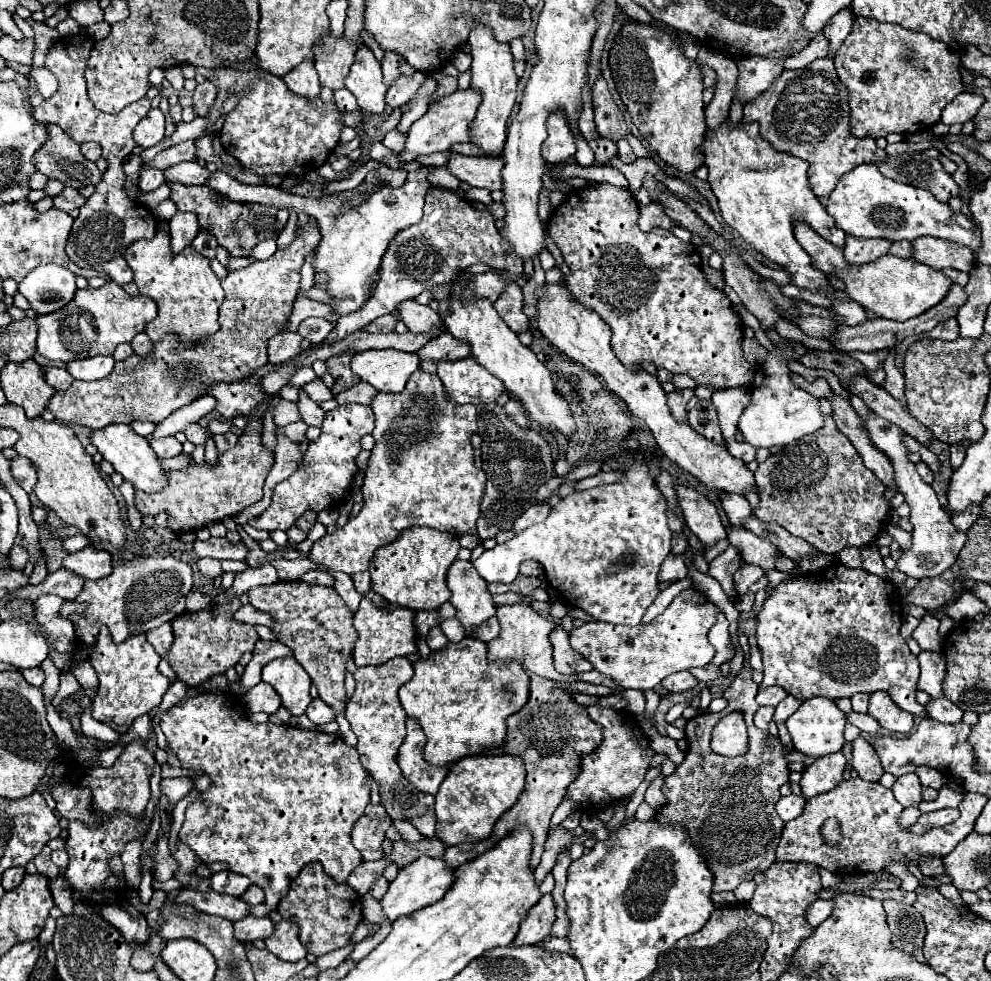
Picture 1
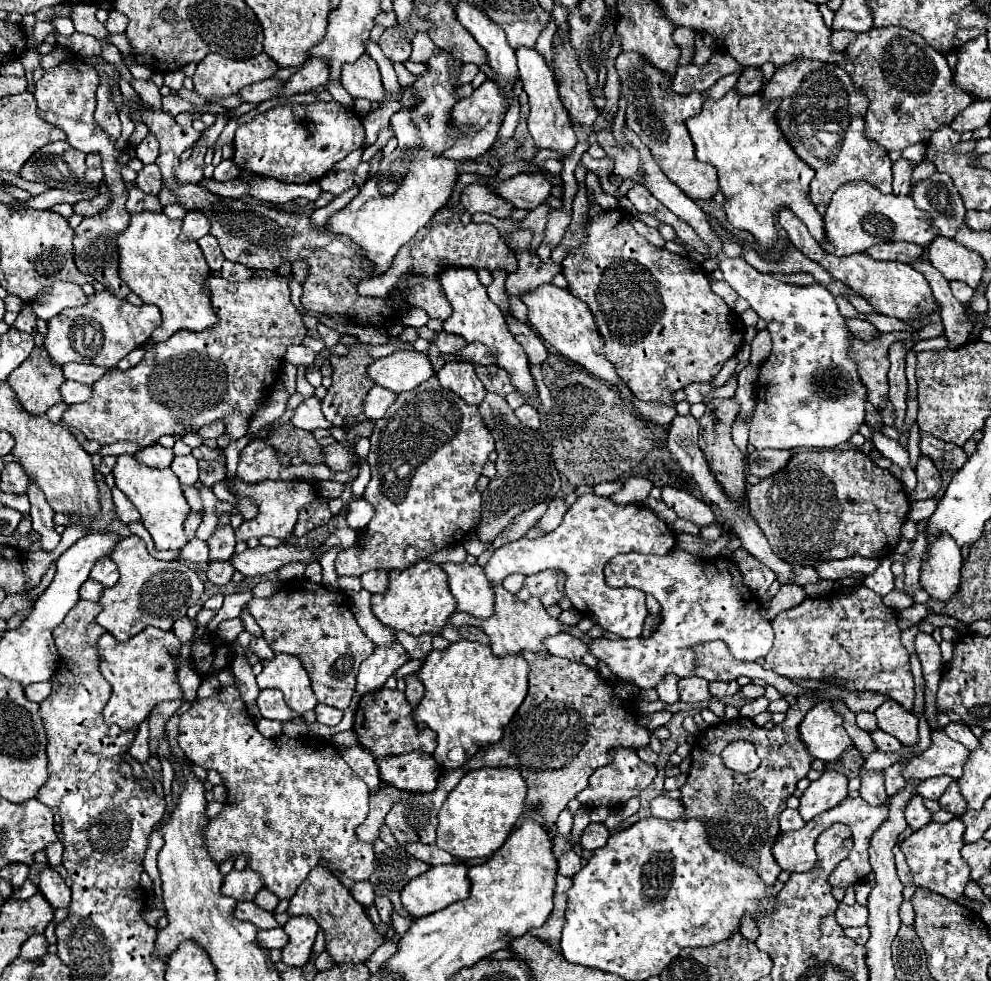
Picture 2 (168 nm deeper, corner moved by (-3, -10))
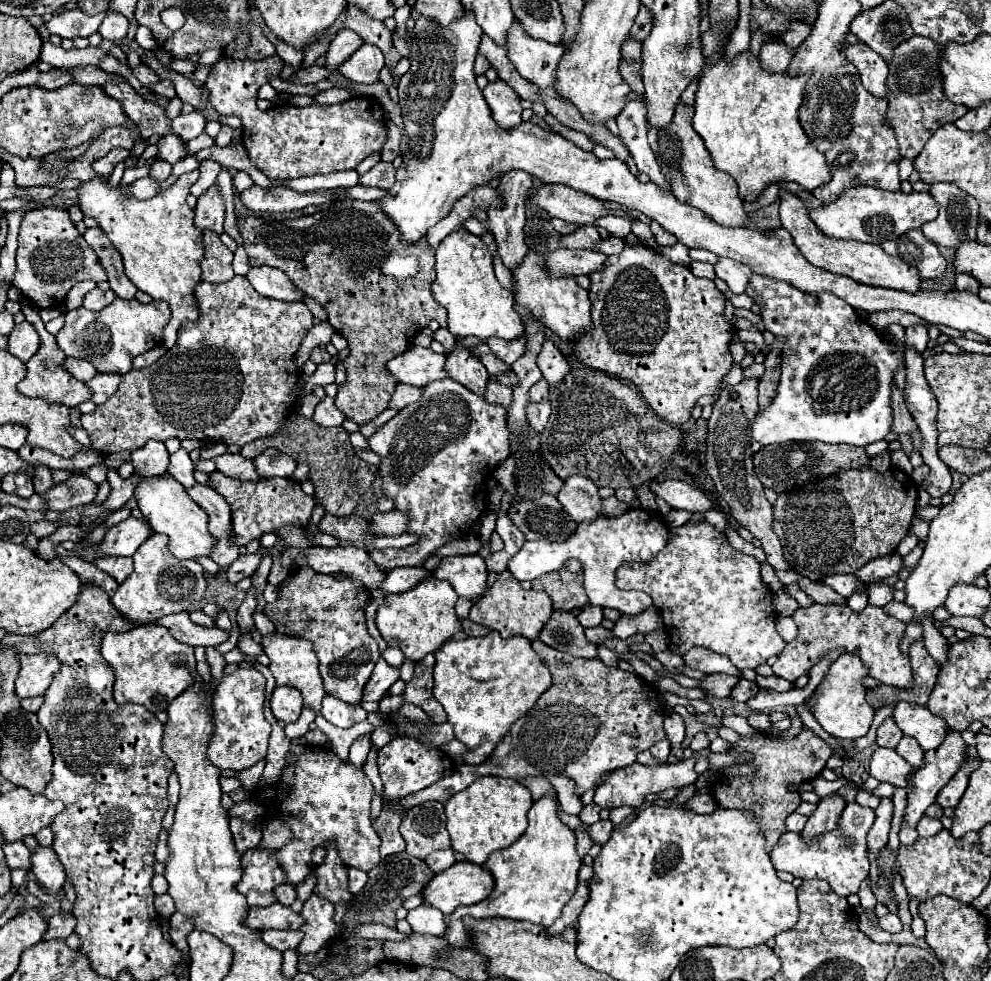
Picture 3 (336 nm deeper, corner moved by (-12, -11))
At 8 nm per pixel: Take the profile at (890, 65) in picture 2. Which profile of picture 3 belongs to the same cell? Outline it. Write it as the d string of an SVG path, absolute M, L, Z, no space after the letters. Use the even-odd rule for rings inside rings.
M914 34L912 38L904 40L902 44L898 44L894 48L892 62L888 64L890 74L886 80L886 86L888 86L886 118L888 118L888 124L892 126L892 130L896 132L896 140L898 140L902 158L914 160L922 152L928 138L942 124L956 122L958 118L962 118L962 114L966 114L970 110L962 104L950 102L944 96L940 58L942 58L942 46L936 44L934 40L930 40L926 36L918 36L918 34Z

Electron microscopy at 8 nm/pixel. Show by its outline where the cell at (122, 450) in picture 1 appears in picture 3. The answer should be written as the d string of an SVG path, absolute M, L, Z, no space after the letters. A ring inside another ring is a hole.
M162 474L154 478L142 478L134 488L134 498L138 500L138 508L150 522L152 530L158 534L166 534L170 538L168 550L178 560L208 556L212 552L214 538L208 532L206 512L194 500L190 500L186 488L178 480L174 480L174 476Z

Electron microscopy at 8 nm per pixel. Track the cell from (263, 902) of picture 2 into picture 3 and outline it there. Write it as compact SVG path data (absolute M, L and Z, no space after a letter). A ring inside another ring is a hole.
M280 884L274 888L274 894L278 898L278 902L282 906L292 906L292 902L296 900L296 890L290 888L290 884Z

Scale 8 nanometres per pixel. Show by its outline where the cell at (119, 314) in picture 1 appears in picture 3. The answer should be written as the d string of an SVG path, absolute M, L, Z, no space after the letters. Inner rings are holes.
M116 298L100 312L86 308L74 308L66 312L66 324L56 334L56 342L66 356L88 360L98 372L126 374L138 354L162 344L162 328L168 324L168 320L170 308L166 302L154 300L150 304L140 304L138 300Z

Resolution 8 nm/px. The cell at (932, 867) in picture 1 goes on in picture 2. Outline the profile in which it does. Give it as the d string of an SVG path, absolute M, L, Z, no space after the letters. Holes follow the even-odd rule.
M955 817L949 823L931 821L923 829L911 833L901 843L901 851L907 857L907 865L911 869L913 883L917 887L927 887L927 889L947 897L949 901L959 901L961 897L965 897L963 891L965 891L965 885L969 883L971 869L967 867L967 863L961 857L961 847L965 845L963 833L965 833L965 825L959 817Z

